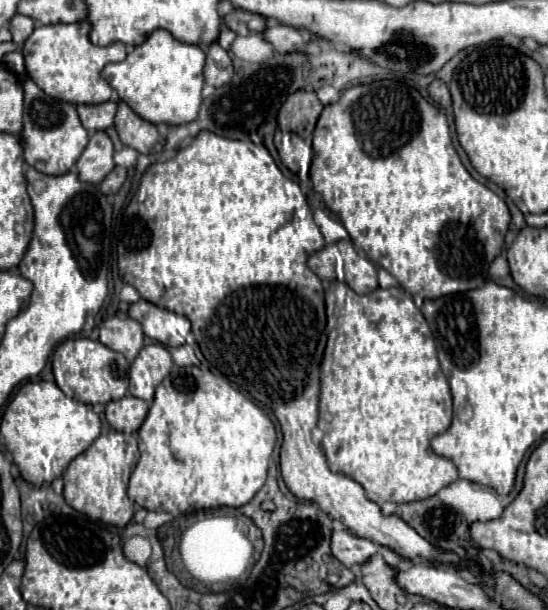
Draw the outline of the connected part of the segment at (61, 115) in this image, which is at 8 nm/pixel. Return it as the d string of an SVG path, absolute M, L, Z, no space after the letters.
M32 79L24 81L24 159L30 167L46 175L64 175L68 173L78 157L82 155L88 133L82 127L76 107L48 97Z

